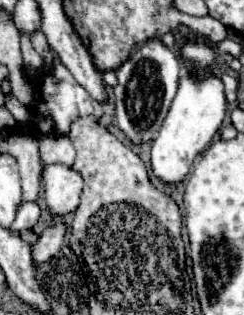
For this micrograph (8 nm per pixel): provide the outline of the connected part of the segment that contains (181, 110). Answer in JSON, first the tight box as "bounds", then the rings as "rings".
{"bounds":[152,70,226,184],"rings":[[[194,70],[180,78],[178,94],[172,100],[168,116],[158,132],[158,138],[152,144],[152,170],[154,174],[168,184],[184,180],[190,172],[194,158],[212,142],[214,134],[220,130],[226,116],[226,96],[220,76],[208,74],[198,76]]]}

